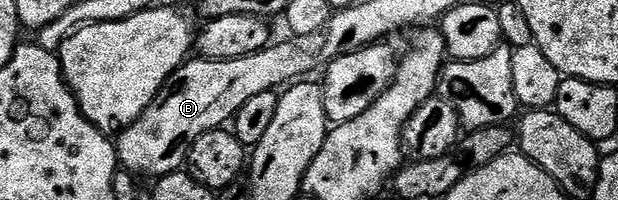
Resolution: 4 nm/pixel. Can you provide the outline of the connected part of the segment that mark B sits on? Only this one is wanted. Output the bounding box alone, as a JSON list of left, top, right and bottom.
[117,43,315,178]

